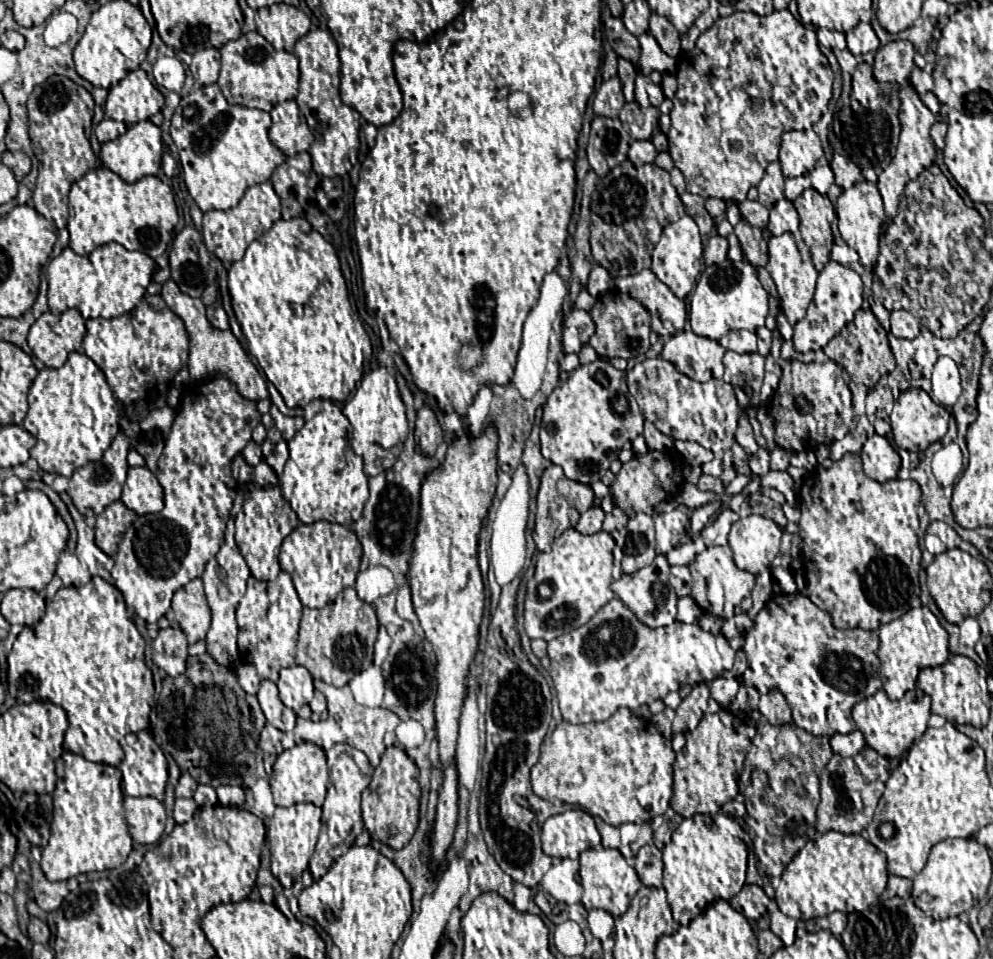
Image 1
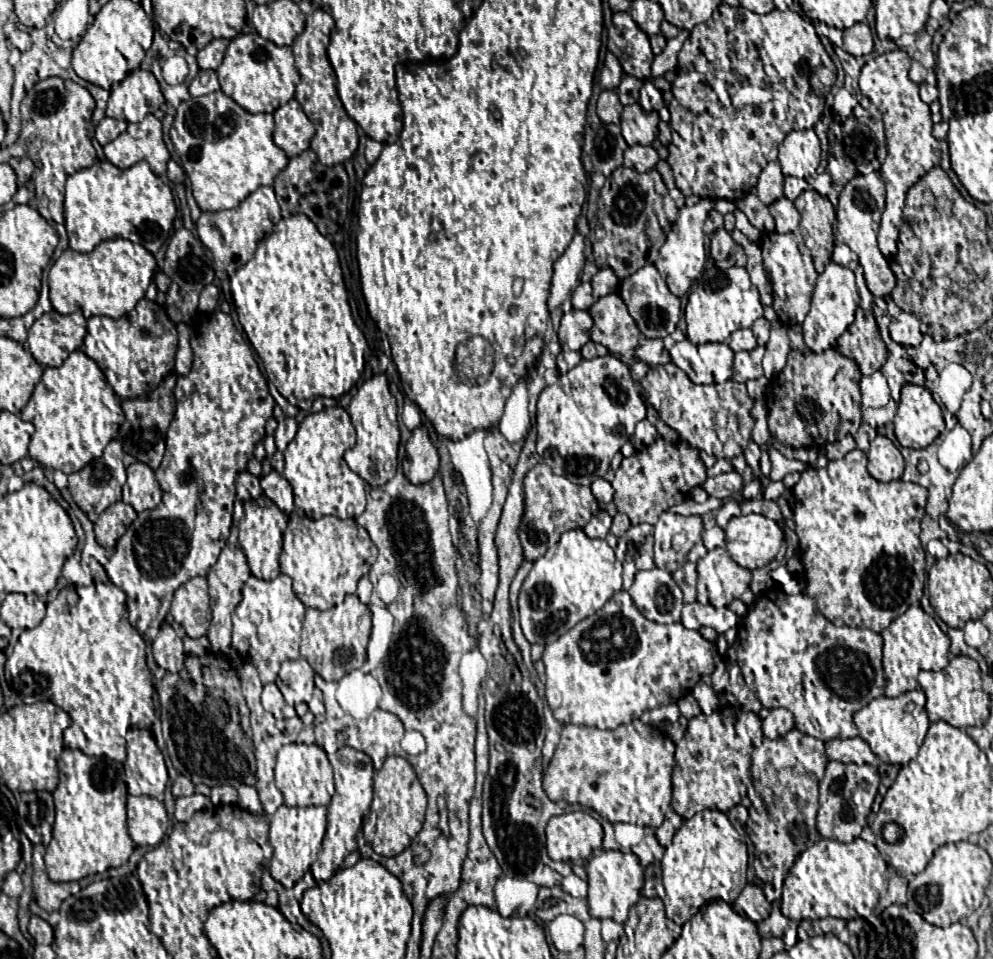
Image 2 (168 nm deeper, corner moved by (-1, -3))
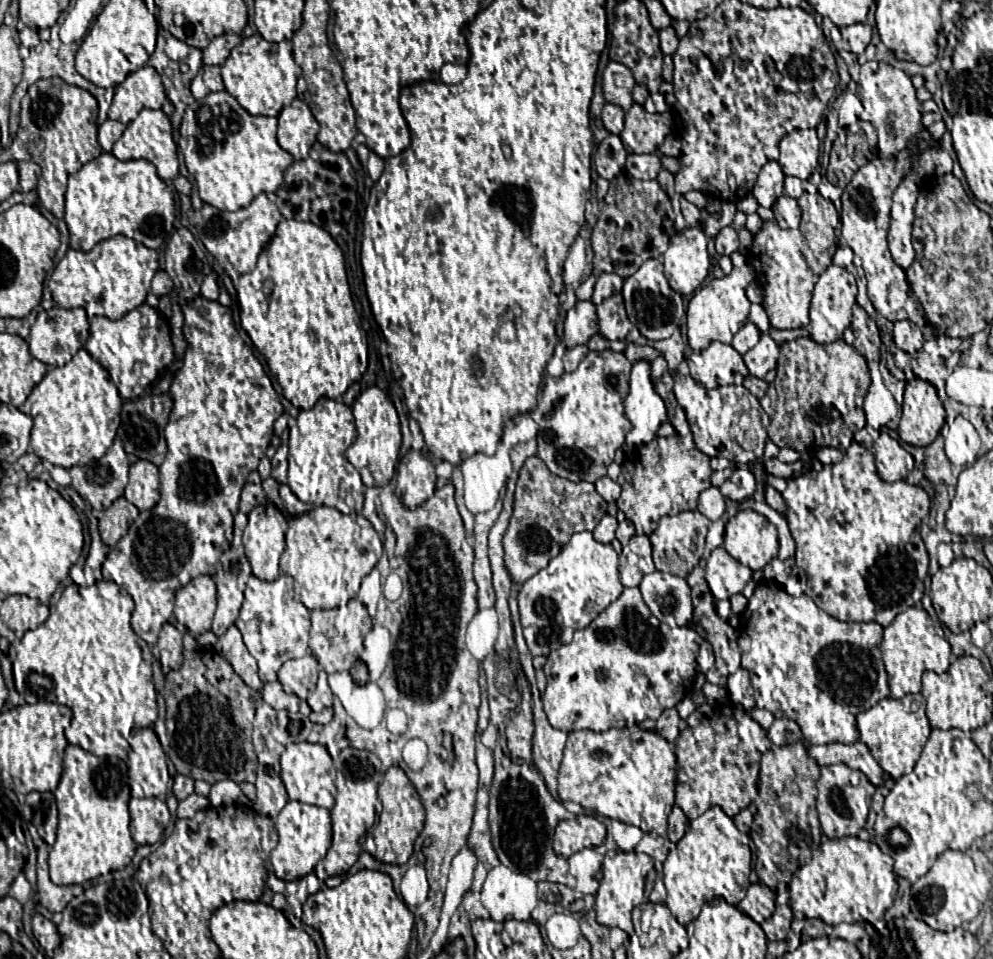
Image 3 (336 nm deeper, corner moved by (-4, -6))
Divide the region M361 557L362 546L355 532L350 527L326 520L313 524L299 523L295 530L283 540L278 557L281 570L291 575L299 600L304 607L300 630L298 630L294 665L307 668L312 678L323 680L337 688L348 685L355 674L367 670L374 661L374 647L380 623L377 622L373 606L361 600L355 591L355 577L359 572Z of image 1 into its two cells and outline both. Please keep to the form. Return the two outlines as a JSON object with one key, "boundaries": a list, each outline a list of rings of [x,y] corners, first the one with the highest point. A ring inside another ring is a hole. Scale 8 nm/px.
{"boundaries":[[[[320,520],[313,524],[299,523],[295,530],[283,540],[278,558],[281,570],[291,575],[293,585],[295,585],[295,590],[303,607],[318,609],[324,608],[336,600],[337,595],[343,589],[354,587],[361,557],[362,546],[350,527]]],[[[355,587],[343,589],[337,599],[324,608],[302,608],[294,665],[307,668],[312,678],[337,688],[348,685],[355,674],[373,664],[380,628],[375,612],[371,604],[359,598]]]]}

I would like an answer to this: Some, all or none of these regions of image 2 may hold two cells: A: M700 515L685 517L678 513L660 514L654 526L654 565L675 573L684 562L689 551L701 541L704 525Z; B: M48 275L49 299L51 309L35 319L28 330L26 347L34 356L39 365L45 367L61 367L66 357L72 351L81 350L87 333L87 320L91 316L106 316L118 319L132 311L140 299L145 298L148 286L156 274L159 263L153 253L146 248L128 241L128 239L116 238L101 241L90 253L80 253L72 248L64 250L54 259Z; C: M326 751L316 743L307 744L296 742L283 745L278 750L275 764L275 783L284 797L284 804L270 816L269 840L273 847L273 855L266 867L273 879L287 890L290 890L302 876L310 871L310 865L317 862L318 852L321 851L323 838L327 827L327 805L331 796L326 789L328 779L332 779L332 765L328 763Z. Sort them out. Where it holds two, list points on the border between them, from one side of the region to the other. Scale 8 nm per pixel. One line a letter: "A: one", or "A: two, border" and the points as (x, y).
A: one
B: two, border (51, 309), (66, 314), (72, 312), (77, 307), (87, 319)
C: two, border (284, 804), (288, 806), (326, 806)

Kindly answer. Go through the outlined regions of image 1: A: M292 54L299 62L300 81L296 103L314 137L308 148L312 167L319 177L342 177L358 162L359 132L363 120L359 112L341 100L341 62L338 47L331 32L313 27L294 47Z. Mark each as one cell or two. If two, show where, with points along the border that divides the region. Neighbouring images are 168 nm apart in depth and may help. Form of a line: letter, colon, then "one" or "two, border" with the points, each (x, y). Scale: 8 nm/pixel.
A: one

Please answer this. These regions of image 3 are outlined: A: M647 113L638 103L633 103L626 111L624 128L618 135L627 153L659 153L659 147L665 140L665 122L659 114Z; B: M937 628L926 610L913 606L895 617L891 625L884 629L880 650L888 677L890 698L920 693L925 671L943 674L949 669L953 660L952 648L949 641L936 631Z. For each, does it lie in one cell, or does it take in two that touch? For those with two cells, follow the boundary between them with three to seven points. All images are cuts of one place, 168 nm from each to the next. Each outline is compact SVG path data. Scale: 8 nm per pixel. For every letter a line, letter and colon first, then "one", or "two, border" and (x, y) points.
A: one
B: one

